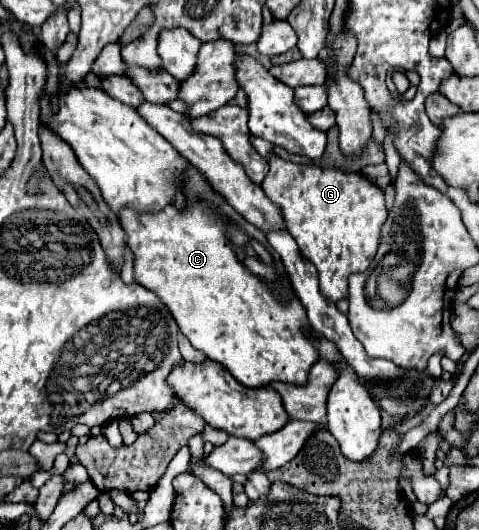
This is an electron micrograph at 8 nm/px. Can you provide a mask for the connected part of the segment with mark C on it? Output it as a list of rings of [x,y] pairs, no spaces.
[[[190,170],[190,188],[186,188],[188,194],[188,206],[184,210],[176,210],[174,206],[168,206],[154,214],[136,214],[134,210],[122,210],[122,228],[128,234],[128,246],[136,256],[134,262],[134,278],[144,288],[152,290],[172,312],[174,320],[180,326],[180,332],[192,342],[192,346],[200,352],[204,352],[210,360],[220,362],[228,372],[246,388],[262,388],[272,382],[308,382],[308,370],[312,368],[312,362],[320,358],[316,354],[314,340],[318,338],[316,332],[310,328],[308,316],[304,314],[302,302],[292,294],[290,282],[282,286],[282,292],[270,290],[262,278],[254,276],[234,254],[230,246],[230,228],[238,226],[248,236],[264,244],[276,260],[276,268],[282,270],[280,258],[274,252],[274,248],[268,244],[266,236],[256,230],[256,226],[250,226],[226,200],[222,194],[218,194],[208,180],[198,172]]]

